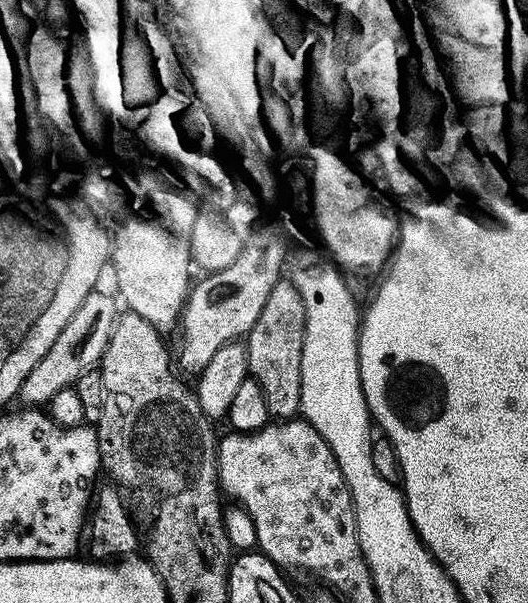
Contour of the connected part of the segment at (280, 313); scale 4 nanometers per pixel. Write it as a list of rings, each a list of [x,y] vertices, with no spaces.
[[[280,281],[271,289],[263,311],[245,337],[247,369],[258,383],[268,416],[290,420],[300,412],[301,351],[305,331],[303,301],[292,282]]]

